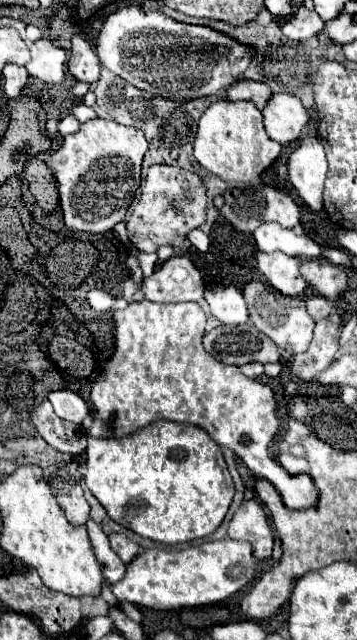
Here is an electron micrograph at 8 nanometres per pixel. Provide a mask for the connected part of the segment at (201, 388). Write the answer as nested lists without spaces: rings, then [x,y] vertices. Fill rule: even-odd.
[[[142,299],[142,301],[130,303],[122,311],[114,311],[112,315],[114,315],[114,345],[116,345],[116,349],[114,349],[110,361],[102,367],[100,375],[91,383],[89,400],[94,409],[82,421],[82,427],[88,435],[92,435],[96,439],[124,437],[124,435],[134,433],[136,429],[156,421],[156,419],[192,423],[192,425],[202,427],[218,445],[234,451],[254,475],[268,479],[282,495],[286,507],[306,509],[316,503],[318,491],[312,483],[312,477],[308,473],[290,475],[270,455],[268,447],[274,441],[274,437],[278,435],[274,391],[270,389],[268,383],[246,377],[240,371],[240,367],[216,361],[212,355],[208,355],[204,351],[202,337],[206,333],[206,315],[198,303],[160,305],[160,303],[152,303],[148,299]],[[122,345],[128,345],[128,349],[122,351]],[[118,351],[122,351],[122,357],[116,357]]]

